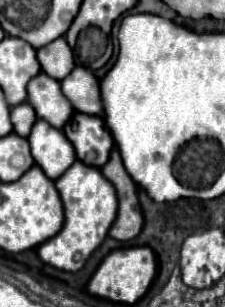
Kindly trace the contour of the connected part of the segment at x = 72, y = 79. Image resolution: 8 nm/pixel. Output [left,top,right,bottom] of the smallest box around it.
[62,66,102,114]

